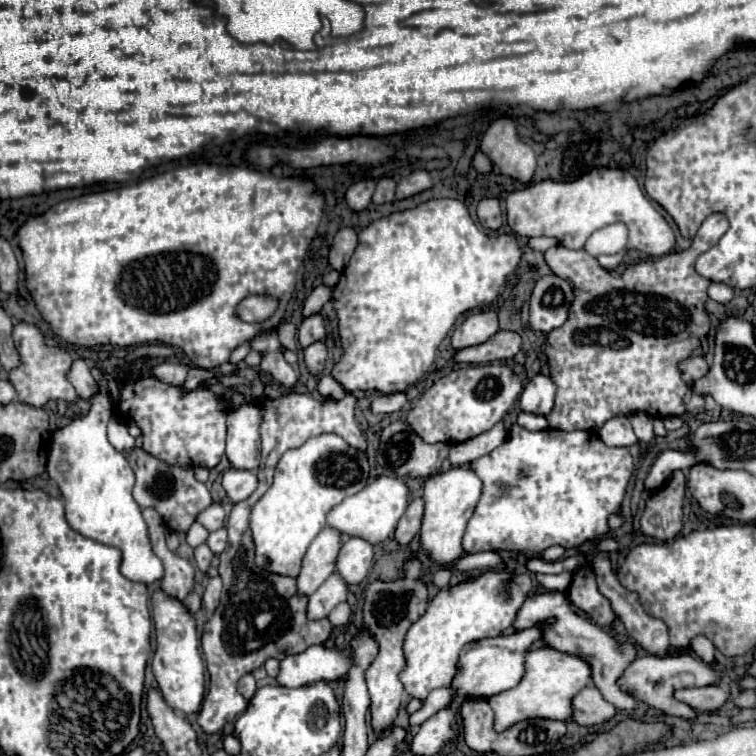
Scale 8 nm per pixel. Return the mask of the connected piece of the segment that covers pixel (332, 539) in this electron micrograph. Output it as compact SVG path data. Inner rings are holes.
M325 527L309 545L301 571L297 575L297 589L305 597L309 597L333 571L335 571L335 559L341 549L341 535Z

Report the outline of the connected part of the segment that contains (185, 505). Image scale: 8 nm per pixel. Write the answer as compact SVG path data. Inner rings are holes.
M141 447L131 449L127 459L129 459L129 465L133 467L133 473L135 473L133 499L137 501L137 505L141 509L147 509L147 507L155 509L163 517L165 525L171 531L187 533L187 529L195 523L197 515L213 503L209 489L201 481L195 479L193 465L189 465L185 469L181 469L179 465L167 465L165 461L151 457L151 453L147 453Z

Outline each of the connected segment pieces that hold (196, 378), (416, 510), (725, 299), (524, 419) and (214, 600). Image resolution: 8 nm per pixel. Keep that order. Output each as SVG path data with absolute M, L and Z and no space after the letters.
M195 366L190 367L184 383L185 393L189 393L191 389L196 389L198 386L204 384L206 380L211 378L211 370L202 369Z
M415 497L409 507L407 513L403 513L397 529L395 529L395 541L399 545L409 545L409 541L419 535L421 529L421 517L423 517L423 499Z
M711 283L709 297L717 303L729 303L733 299L733 289L729 285L723 285L723 283Z
M521 411L517 415L517 423L529 431L539 431L539 429L545 429L547 427L547 419L545 417L539 417L535 413L525 413Z
M211 577L209 579L209 585L205 587L205 593L203 593L203 609L207 613L213 613L219 605L219 597L221 597L221 577Z

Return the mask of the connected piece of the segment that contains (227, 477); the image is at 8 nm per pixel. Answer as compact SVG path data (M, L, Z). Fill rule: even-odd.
M227 469L223 473L221 485L227 493L227 497L235 501L247 499L257 489L257 475L253 471L239 471L239 469Z

